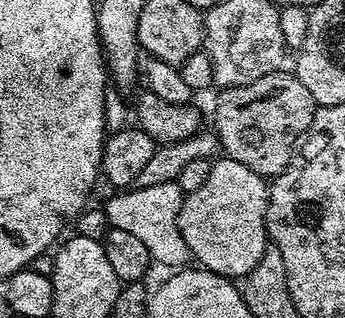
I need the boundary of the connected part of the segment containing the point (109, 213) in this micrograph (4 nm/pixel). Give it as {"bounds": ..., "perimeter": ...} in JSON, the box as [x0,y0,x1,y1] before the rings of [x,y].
{"bounds":[103,182,192,268],"perimeter":[[[176,182],[157,184],[156,187],[118,191],[103,204],[108,225],[112,229],[132,233],[140,237],[149,249],[149,254],[154,263],[159,263],[170,268],[181,268],[190,263],[192,259],[188,245],[181,236],[178,226],[178,212],[183,207],[184,193]]]}

